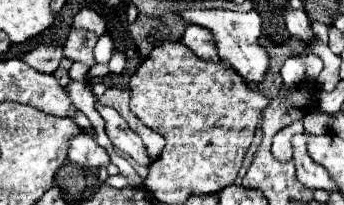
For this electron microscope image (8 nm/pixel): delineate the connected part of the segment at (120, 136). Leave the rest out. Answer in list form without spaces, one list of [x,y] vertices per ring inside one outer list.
[[[95,103],[95,107],[97,107],[97,111],[101,113],[101,117],[105,119],[105,131],[107,131],[107,135],[109,135],[111,143],[113,143],[117,149],[121,149],[123,153],[131,155],[139,165],[149,167],[149,165],[151,165],[151,157],[149,157],[143,141],[139,139],[139,135],[135,135],[135,133],[127,127],[127,123],[123,123],[121,115],[119,115],[115,109],[103,107],[103,105],[99,105],[99,103]]]

